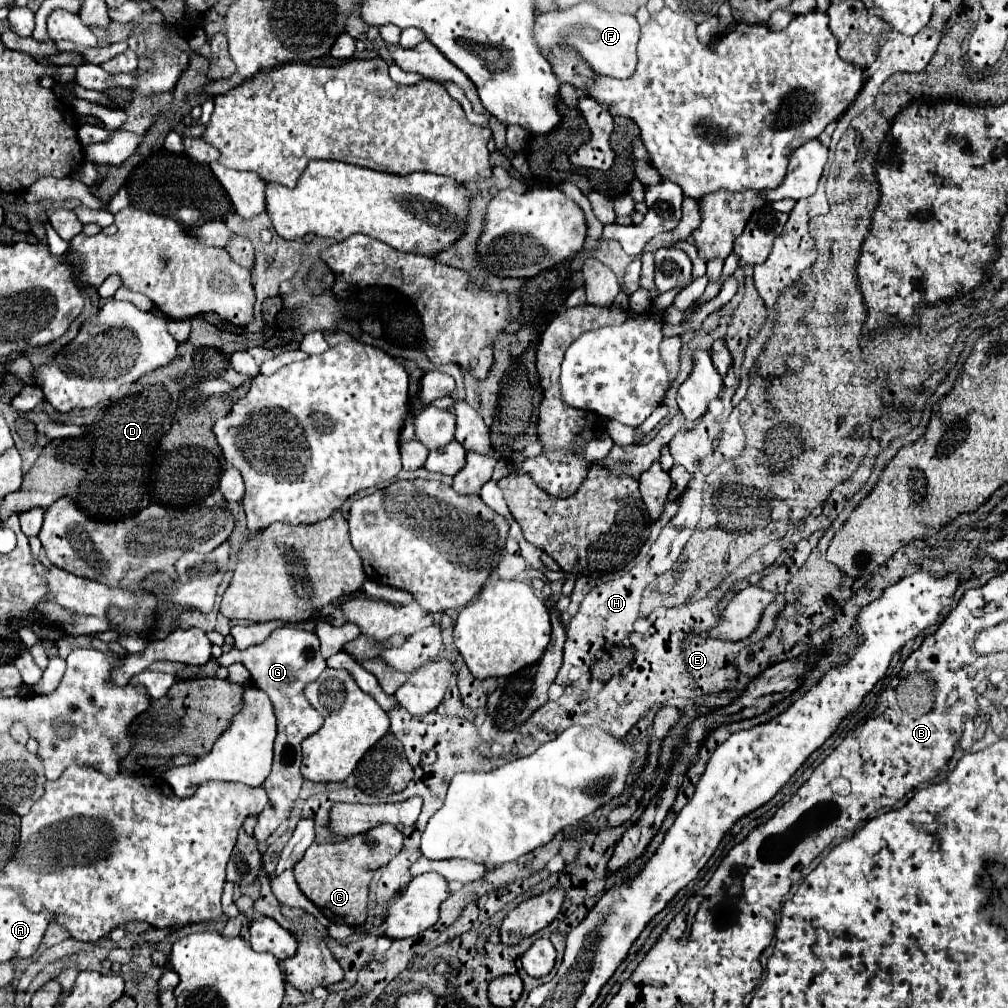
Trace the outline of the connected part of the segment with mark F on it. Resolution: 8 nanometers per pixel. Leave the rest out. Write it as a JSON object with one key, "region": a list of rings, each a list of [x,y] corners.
{"region":[[[583,1],[571,9],[539,13],[535,19],[537,45],[545,51],[555,47],[571,47],[597,75],[615,79],[629,79],[637,63],[637,39],[639,23],[627,13],[609,13],[593,1]]]}

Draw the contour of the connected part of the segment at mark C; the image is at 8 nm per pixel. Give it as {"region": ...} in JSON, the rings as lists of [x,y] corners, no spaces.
{"region":[[[377,825],[367,833],[347,837],[341,843],[329,843],[329,845],[311,845],[305,853],[305,857],[293,867],[295,881],[301,887],[301,891],[325,913],[325,917],[331,923],[345,923],[351,927],[357,927],[367,917],[367,887],[371,881],[371,875],[375,869],[387,865],[403,847],[403,835],[393,825]]]}

